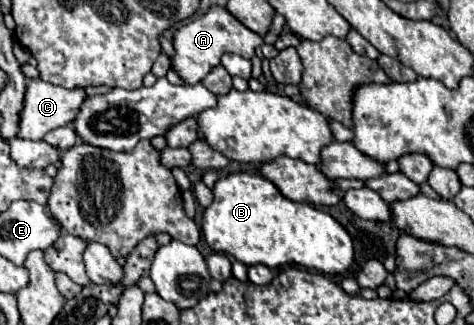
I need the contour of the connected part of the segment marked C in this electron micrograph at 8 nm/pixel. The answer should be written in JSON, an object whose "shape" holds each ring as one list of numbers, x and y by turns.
{"shape":[[34,78,28,82,28,90,26,90,26,98,24,98,24,110,20,114,20,132,18,138,28,138,28,140,42,140,46,132,72,124,72,120,76,120,76,112,80,112,80,104,84,104,86,100,86,90,84,88,72,88,66,90,62,86,54,86,48,84,40,78]]}

